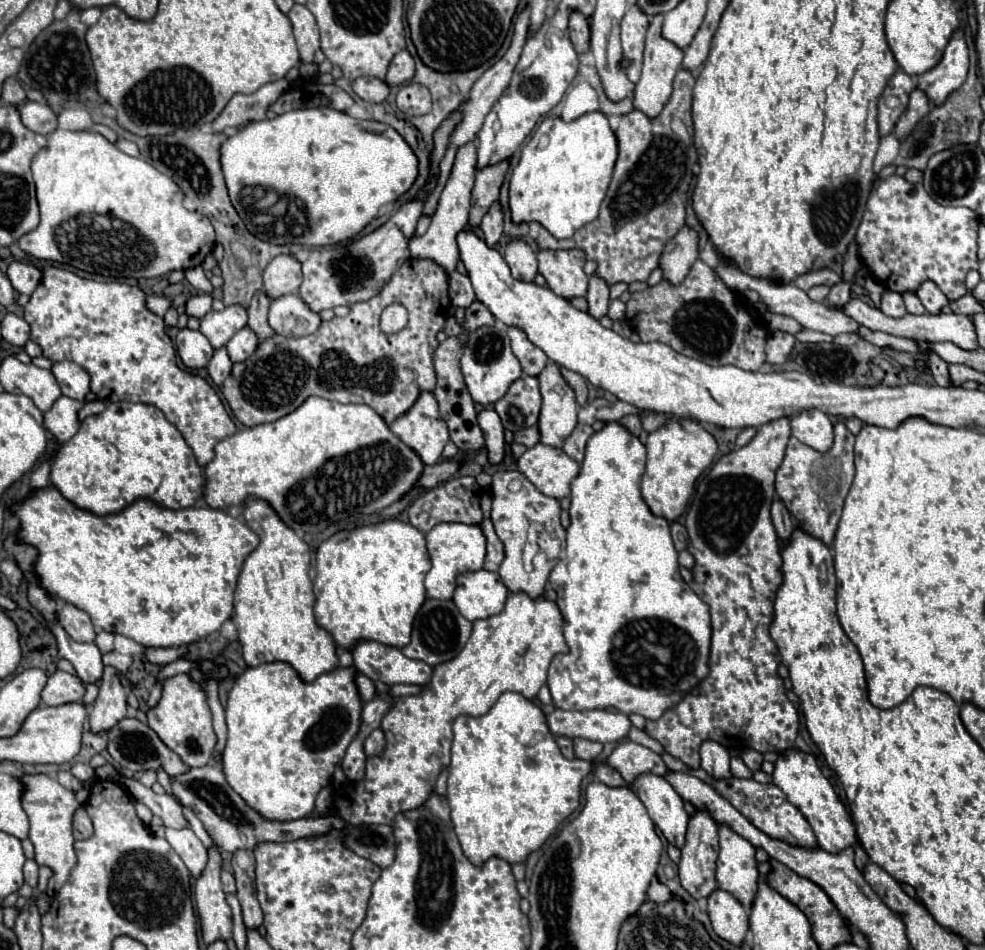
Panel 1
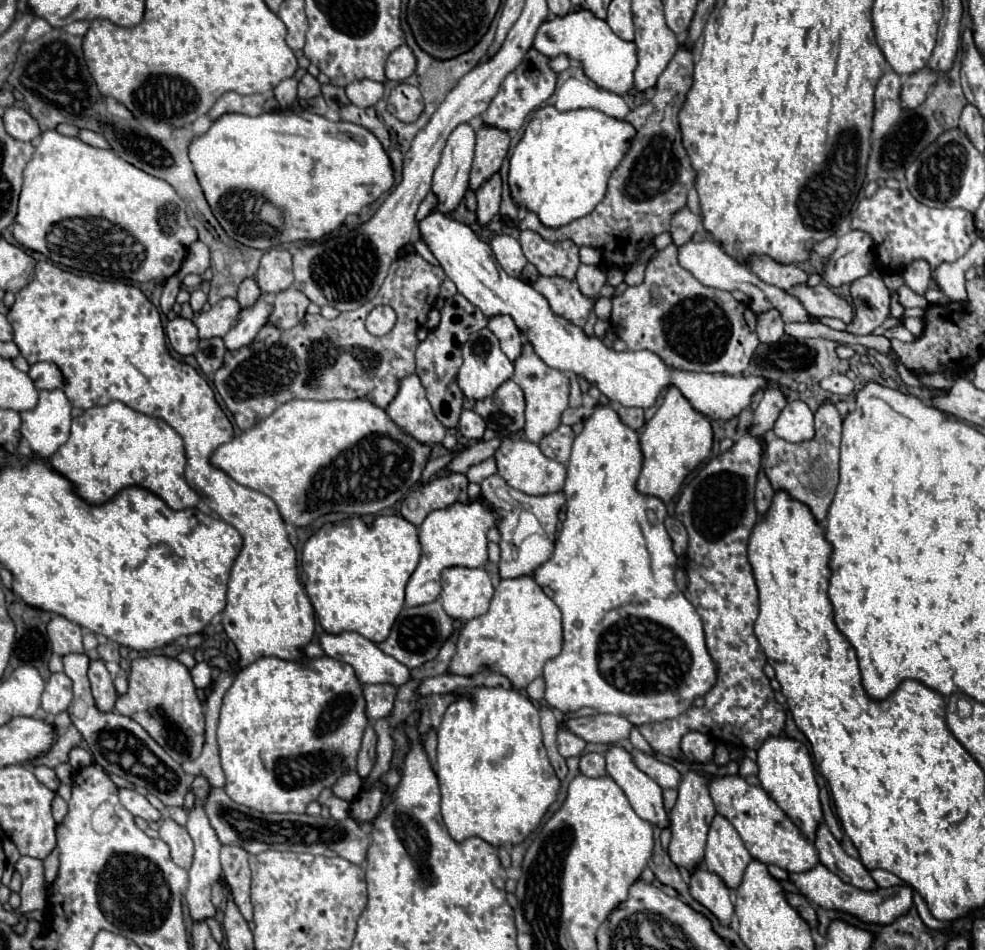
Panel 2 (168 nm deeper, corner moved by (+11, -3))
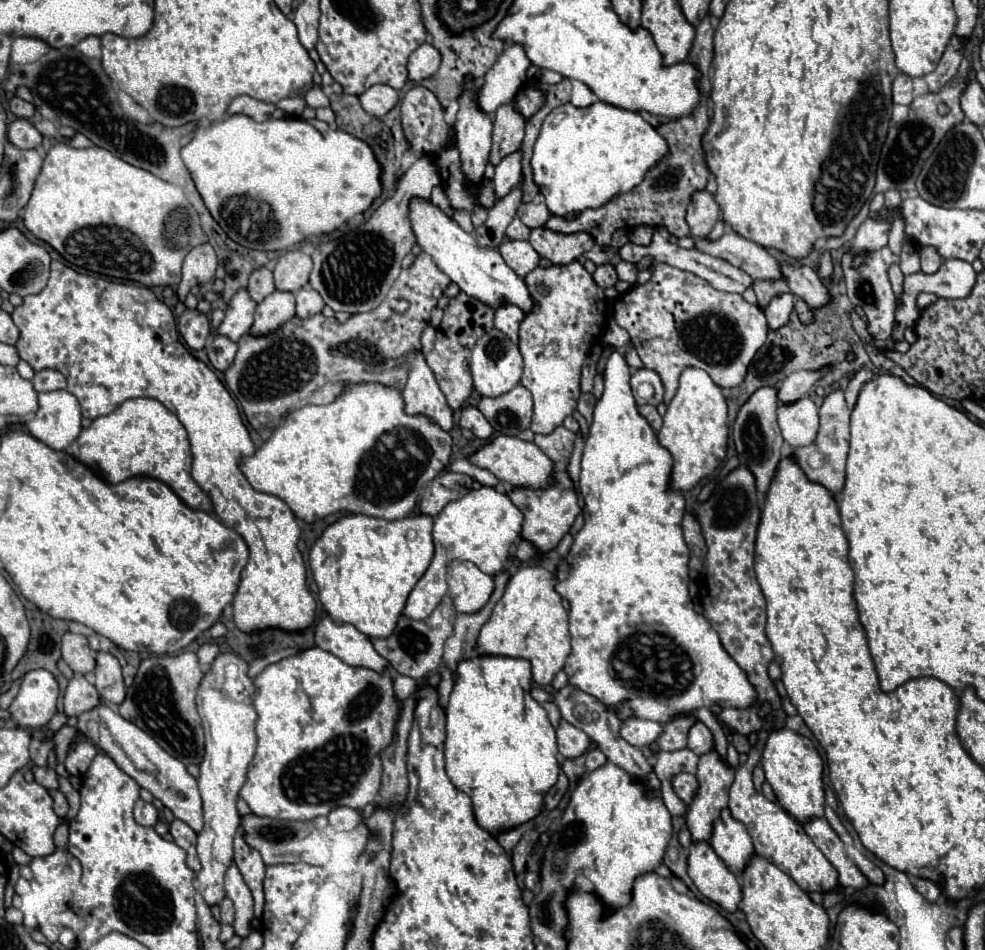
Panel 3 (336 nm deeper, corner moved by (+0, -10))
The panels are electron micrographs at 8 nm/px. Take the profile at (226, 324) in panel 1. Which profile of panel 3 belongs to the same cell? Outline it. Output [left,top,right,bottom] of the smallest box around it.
[216,290,256,342]

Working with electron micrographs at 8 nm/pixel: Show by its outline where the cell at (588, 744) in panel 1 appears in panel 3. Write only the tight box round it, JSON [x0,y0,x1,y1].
[556,720,592,758]

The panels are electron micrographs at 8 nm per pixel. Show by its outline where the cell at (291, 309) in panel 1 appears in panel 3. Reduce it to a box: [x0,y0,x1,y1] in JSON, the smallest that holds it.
[294,286,324,318]

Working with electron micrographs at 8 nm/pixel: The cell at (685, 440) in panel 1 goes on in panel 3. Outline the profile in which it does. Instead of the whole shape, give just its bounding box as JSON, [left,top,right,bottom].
[658,368,728,492]

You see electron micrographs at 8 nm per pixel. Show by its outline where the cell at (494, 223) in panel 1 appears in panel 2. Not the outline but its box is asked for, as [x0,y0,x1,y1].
[477,173,501,225]

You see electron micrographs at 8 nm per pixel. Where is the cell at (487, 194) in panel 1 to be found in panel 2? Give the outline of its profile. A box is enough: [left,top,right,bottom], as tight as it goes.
[471,125,509,189]

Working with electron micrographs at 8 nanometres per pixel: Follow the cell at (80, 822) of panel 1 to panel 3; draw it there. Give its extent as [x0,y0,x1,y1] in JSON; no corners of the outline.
[50,790,68,818]

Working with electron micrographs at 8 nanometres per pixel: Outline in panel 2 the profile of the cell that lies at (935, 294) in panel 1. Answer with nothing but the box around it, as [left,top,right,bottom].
[903,261,931,295]

